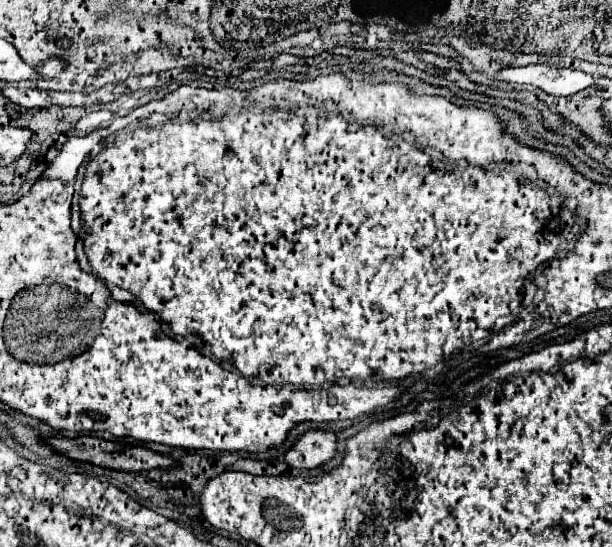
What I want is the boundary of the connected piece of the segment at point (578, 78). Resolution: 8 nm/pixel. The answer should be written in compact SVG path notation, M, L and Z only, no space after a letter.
M525 65L525 67L511 67L495 75L501 81L519 83L519 85L533 85L543 89L549 95L575 95L587 87L595 85L595 79L587 73L575 69L561 69L551 65Z

